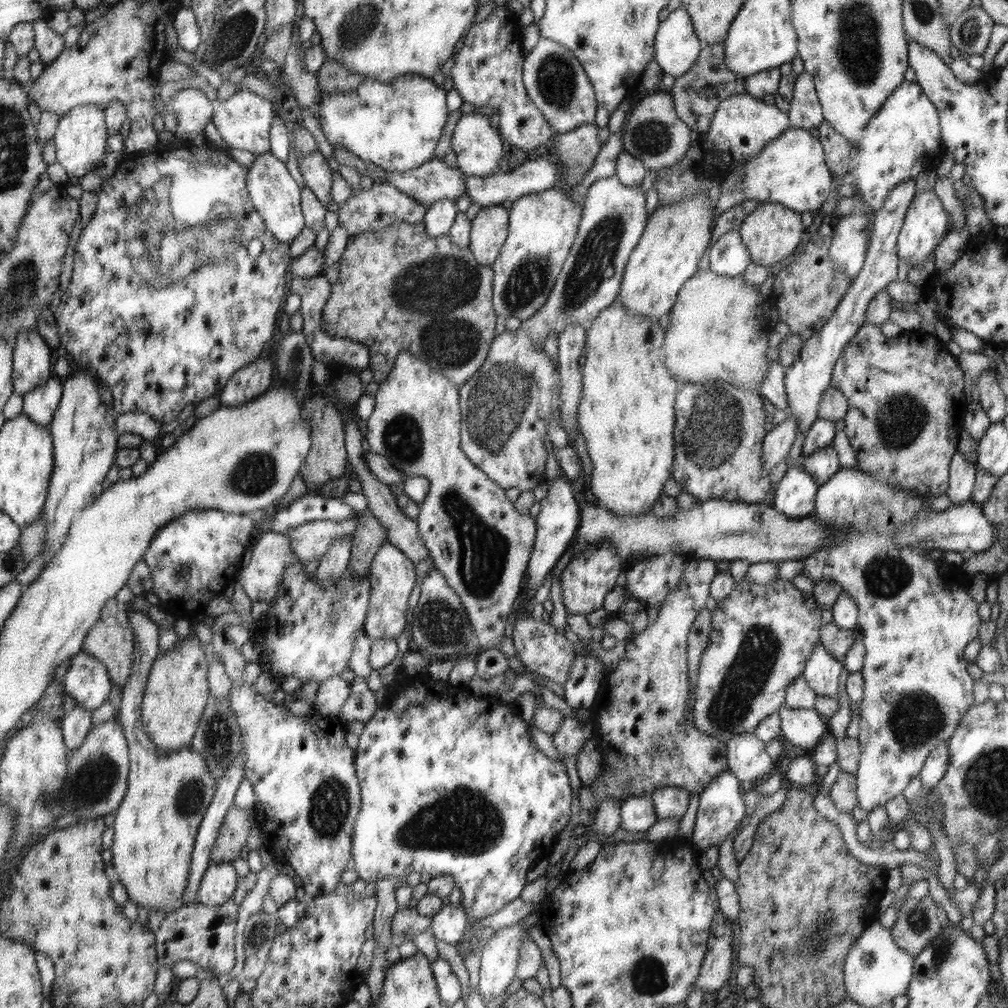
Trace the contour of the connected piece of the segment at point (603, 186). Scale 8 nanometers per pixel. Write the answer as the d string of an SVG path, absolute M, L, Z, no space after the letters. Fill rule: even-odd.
M614 175L593 182L586 192L584 203L581 205L581 223L578 224L569 258L566 260L560 274L557 276L553 290L540 311L536 311L528 320L521 322L521 329L529 334L533 346L542 346L551 332L559 335L567 324L590 324L601 314L607 306L611 306L621 290L622 275L628 266L629 258L633 255L634 248L645 232L649 216L646 216L645 193L640 186L626 186Z

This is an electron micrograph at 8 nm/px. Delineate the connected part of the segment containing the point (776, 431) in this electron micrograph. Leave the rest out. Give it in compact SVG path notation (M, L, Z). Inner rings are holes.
M789 408L784 411L788 414L788 419L773 427L764 440L765 455L762 456L762 467L768 473L774 469L774 466L786 461L790 447L796 440L796 434L798 433L797 418L791 414Z

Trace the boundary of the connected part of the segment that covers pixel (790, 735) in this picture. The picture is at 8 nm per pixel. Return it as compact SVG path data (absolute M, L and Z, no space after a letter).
M784 705L780 712L782 740L788 745L811 751L829 734L829 727L822 722L814 709L791 709Z

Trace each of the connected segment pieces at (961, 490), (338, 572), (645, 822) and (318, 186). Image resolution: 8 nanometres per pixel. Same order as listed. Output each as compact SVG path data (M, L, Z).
M957 451L954 454L949 468L948 490L945 493L952 501L952 505L963 504L971 500L977 470L975 464L966 460L960 452Z
M350 538L334 540L328 551L319 560L319 567L316 571L316 578L319 586L324 583L334 583L346 572L351 557Z
M651 795L629 796L621 802L621 828L632 832L648 831L659 819Z
M318 150L308 156L303 156L299 159L298 166L305 184L316 195L316 198L325 205L332 201L332 170L328 168L324 155Z

